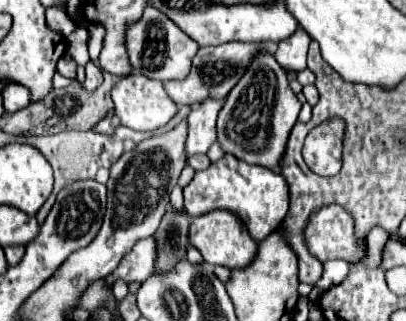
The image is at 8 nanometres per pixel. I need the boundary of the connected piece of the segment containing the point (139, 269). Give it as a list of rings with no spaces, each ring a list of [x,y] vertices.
[[[151,236],[151,238],[139,240],[135,248],[131,248],[127,256],[123,256],[123,260],[119,262],[119,268],[115,268],[115,272],[111,272],[111,276],[105,278],[107,288],[113,288],[115,280],[123,280],[127,284],[145,282],[153,274],[155,258],[157,258],[155,238]]]

